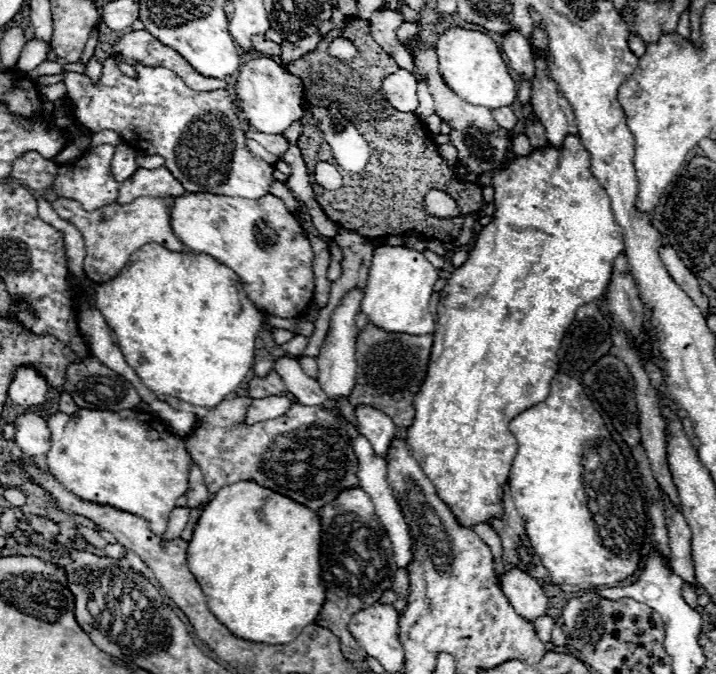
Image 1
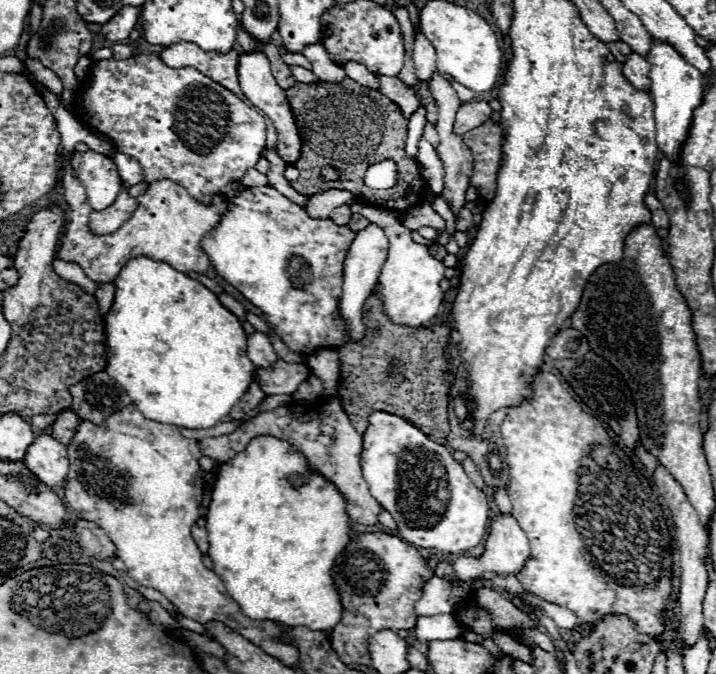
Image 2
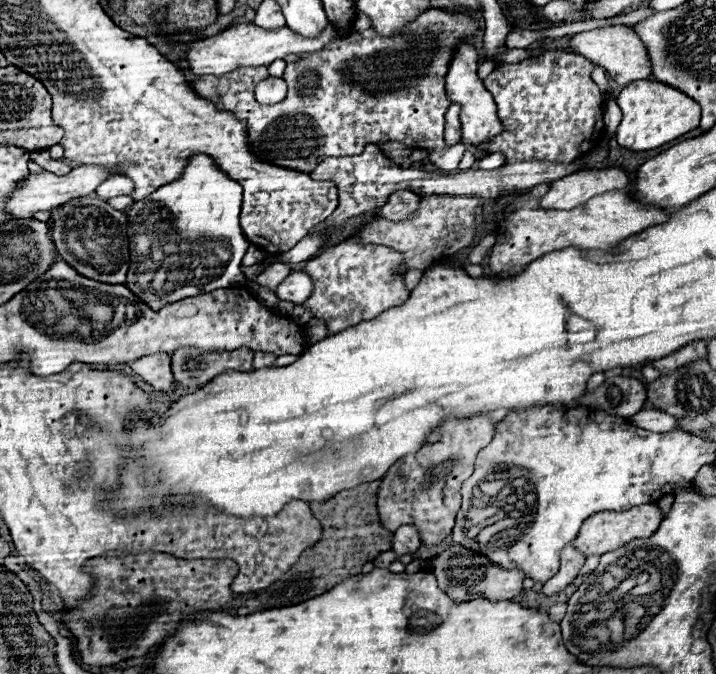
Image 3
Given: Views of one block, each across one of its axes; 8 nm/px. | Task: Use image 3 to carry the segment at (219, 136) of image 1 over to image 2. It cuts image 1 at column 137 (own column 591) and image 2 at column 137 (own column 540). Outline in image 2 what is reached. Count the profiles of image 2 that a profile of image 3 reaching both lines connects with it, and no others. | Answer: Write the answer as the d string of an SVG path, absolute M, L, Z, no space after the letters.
M136 54L126 60L110 58L94 62L76 92L74 112L82 124L112 138L118 152L136 158L148 184L158 180L178 182L202 204L212 204L212 196L218 194L220 188L238 182L248 168L254 168L266 146L264 116L202 72L194 68L164 66L156 54Z

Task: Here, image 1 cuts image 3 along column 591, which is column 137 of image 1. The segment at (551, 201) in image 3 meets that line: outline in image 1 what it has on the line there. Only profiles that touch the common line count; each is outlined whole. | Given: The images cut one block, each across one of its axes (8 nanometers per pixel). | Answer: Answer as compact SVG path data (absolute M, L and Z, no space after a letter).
M166 166L156 170L138 168L134 178L128 178L120 184L118 190L118 204L134 202L136 198L150 196L150 198L166 198L166 196L182 196L182 184L166 170Z

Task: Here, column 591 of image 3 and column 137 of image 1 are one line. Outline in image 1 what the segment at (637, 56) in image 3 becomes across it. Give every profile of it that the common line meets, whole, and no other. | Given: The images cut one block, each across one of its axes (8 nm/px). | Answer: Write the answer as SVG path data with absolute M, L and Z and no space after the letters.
M134 30L122 36L122 40L116 42L114 50L122 54L124 58L132 58L136 62L142 62L146 66L164 66L174 70L180 78L186 80L186 84L192 90L216 90L216 88L226 88L226 80L216 80L216 78L206 78L198 74L176 50L170 46L162 46L150 32L146 30Z

